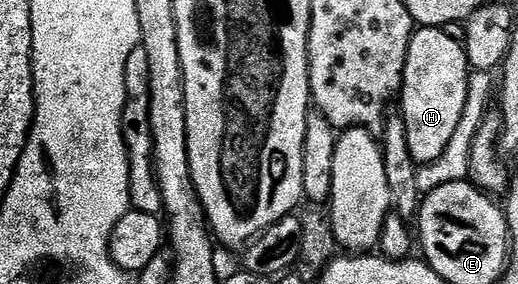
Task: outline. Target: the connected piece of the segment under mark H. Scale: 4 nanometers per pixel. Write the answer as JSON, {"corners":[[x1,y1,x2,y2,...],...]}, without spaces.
{"corners":[[420,27,413,32,404,82,398,94,410,155,420,167,436,162,443,155,466,106,470,66,465,46,444,32,448,31,440,27]]}

